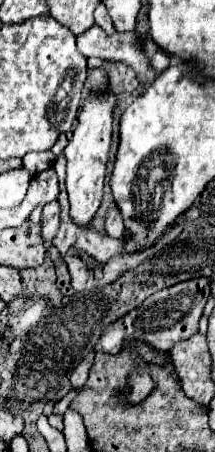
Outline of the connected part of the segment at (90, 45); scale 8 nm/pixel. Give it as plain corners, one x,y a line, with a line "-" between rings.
91,26
87,32
77,36
77,50
83,56
97,56
107,60
119,60
129,64
141,78
147,82
155,78
155,72
149,66
141,40
137,40
135,32
115,32
105,34
99,26

